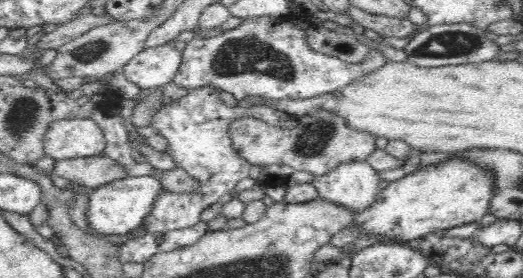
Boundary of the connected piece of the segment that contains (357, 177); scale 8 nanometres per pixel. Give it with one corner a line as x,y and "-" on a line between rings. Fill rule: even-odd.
367,160
339,164
336,168
311,181
317,188
318,197
347,206
347,208
355,210
357,214
367,209
375,201
379,182
379,172
371,167

